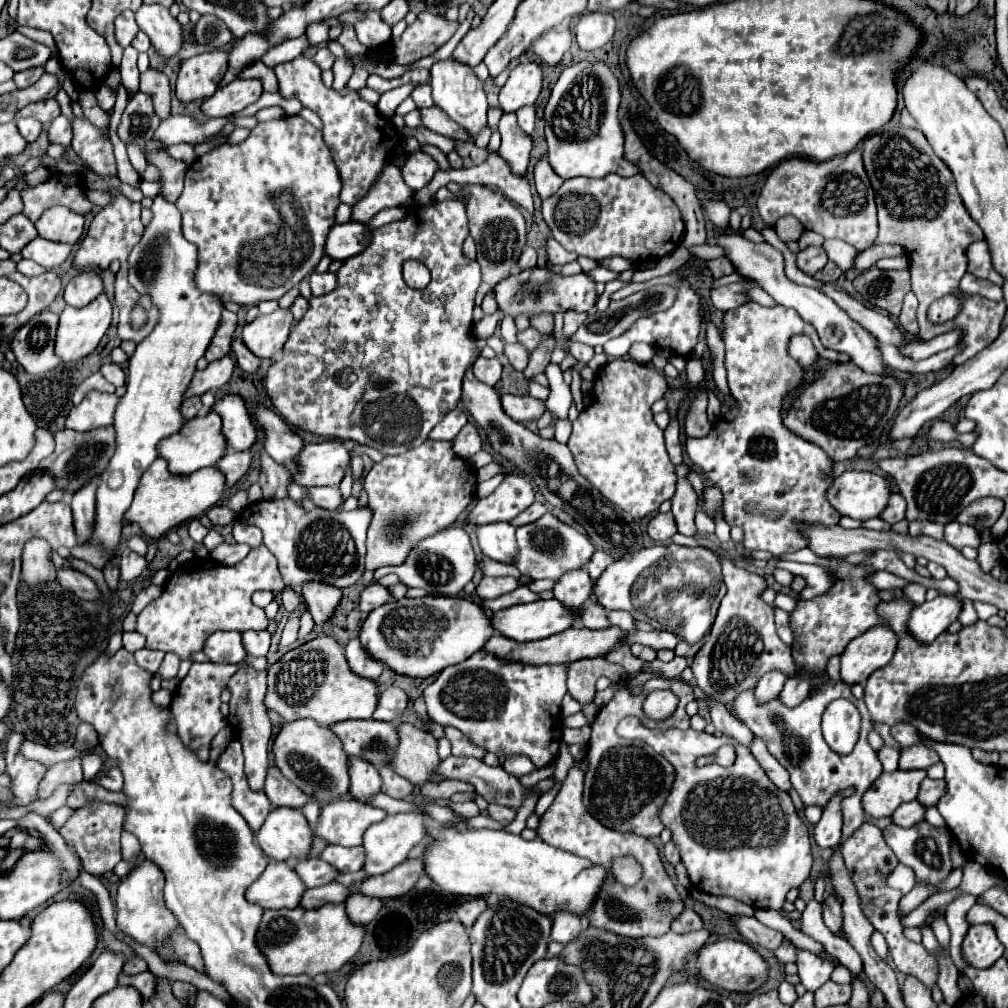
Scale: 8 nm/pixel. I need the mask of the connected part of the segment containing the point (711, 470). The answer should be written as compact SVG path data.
M746 302L736 310L728 310L724 324L724 366L736 408L721 416L702 440L688 438L686 452L692 464L722 490L724 520L744 530L744 546L748 550L766 550L774 556L796 552L806 546L796 530L798 522L838 524L840 514L824 498L824 490L832 482L832 460L824 450L794 436L782 424L784 398L790 398L804 384L806 376L804 368L788 356L788 342L792 336L806 334L812 338L818 354L828 354L828 360L848 362L850 356L822 346L816 328L790 308L766 308Z

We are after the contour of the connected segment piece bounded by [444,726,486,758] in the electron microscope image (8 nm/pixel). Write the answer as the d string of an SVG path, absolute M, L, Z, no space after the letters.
M446 726L444 728L446 738L452 744L452 754L454 756L474 756L474 758L482 758L486 754L486 750L476 750L476 746L472 746L468 742L468 738L464 738L464 734L460 734L460 730Z

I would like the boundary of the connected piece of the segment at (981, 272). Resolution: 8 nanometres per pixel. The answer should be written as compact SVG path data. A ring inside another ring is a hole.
M972 242L968 246L968 272L972 272L978 278L986 278L998 286L1002 286L1002 276L994 270L992 258L988 252L986 242Z

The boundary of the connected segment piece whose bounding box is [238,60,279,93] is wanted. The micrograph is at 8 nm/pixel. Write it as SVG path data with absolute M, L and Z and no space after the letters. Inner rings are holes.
M261 60L248 64L238 75L239 79L258 78L265 92L275 93L279 91L278 80L273 69L268 68Z

